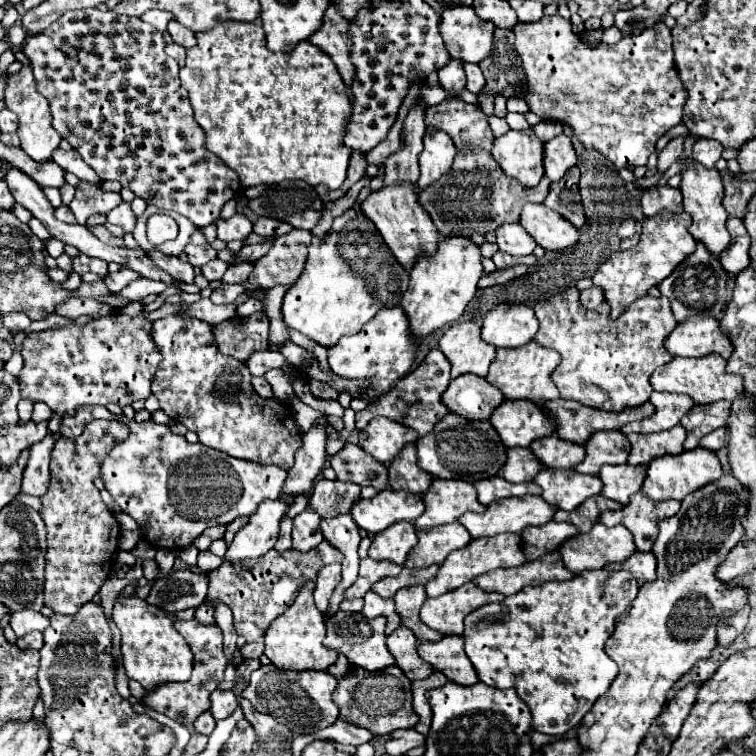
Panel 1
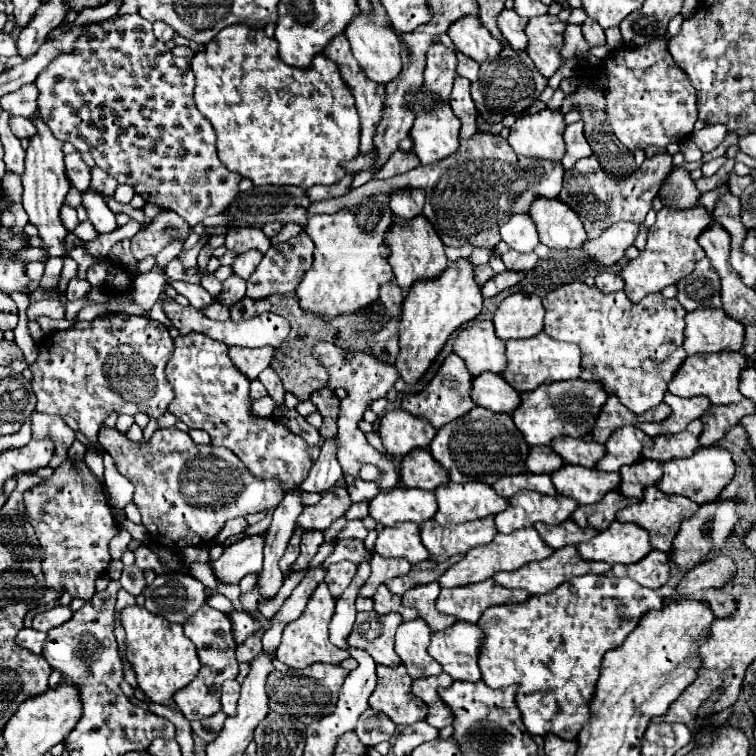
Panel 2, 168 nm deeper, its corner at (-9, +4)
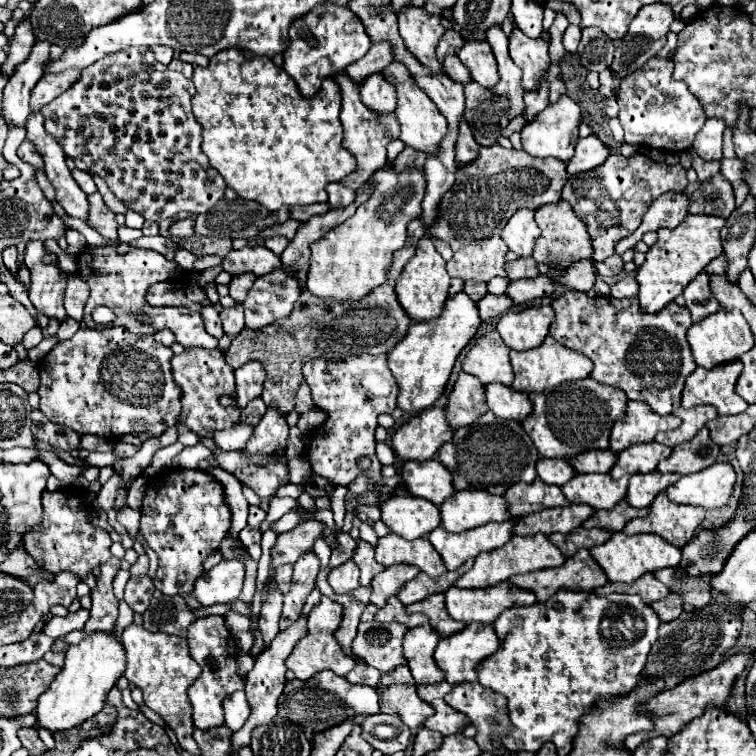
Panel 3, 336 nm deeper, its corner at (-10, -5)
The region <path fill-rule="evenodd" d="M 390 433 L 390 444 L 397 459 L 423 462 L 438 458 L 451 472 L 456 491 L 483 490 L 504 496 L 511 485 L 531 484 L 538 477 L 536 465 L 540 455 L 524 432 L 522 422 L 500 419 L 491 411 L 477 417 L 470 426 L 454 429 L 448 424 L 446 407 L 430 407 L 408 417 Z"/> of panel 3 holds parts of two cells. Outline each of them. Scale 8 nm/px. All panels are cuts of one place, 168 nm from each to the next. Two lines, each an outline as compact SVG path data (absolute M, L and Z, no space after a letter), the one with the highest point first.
M430 407L408 417L390 433L390 444L397 459L423 462L437 458L439 448L452 440L454 428L448 424L446 407Z
M489 411L470 426L454 429L452 440L439 448L437 458L451 472L456 491L483 490L504 496L511 485L531 484L538 477L536 465L540 455L522 422L500 419Z

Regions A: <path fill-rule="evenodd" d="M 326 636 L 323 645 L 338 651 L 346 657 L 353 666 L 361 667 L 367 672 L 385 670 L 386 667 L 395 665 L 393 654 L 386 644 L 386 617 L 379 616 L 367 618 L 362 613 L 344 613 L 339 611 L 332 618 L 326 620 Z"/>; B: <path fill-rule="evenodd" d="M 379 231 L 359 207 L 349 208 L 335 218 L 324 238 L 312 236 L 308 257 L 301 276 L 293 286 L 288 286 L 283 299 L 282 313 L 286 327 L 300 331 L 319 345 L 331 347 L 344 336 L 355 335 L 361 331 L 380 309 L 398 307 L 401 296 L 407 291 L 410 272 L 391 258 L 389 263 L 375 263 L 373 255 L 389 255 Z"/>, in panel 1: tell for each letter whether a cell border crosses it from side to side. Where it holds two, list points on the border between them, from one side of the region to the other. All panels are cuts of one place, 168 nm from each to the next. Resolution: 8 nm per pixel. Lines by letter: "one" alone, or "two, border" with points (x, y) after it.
A: one
B: one

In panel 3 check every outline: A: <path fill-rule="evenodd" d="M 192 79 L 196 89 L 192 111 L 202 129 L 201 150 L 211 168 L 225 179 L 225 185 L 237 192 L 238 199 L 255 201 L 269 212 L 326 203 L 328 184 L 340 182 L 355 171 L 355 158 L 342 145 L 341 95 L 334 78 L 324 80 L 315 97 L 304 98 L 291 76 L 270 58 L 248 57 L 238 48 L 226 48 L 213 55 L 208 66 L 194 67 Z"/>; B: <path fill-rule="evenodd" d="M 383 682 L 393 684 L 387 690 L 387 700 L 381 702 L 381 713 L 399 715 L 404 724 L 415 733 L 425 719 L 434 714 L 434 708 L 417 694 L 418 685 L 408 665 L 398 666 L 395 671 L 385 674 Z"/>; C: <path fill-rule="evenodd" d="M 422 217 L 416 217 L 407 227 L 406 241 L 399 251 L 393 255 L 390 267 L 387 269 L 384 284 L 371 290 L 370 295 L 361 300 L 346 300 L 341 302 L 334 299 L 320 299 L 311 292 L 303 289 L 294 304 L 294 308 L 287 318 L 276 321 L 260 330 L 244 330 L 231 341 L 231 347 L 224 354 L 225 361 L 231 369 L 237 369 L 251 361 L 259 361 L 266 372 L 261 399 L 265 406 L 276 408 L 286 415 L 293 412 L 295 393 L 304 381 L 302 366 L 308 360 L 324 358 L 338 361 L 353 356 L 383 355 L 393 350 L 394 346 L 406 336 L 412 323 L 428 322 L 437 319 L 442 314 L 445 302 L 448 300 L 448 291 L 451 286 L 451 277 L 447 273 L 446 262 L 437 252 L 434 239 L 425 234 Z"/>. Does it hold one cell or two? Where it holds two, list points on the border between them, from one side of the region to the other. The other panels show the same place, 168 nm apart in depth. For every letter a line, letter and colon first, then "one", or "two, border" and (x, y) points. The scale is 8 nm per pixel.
A: one
B: one
C: two, border (425, 236), (417, 243), (415, 253), (404, 264), (394, 281), (396, 300), (412, 322)

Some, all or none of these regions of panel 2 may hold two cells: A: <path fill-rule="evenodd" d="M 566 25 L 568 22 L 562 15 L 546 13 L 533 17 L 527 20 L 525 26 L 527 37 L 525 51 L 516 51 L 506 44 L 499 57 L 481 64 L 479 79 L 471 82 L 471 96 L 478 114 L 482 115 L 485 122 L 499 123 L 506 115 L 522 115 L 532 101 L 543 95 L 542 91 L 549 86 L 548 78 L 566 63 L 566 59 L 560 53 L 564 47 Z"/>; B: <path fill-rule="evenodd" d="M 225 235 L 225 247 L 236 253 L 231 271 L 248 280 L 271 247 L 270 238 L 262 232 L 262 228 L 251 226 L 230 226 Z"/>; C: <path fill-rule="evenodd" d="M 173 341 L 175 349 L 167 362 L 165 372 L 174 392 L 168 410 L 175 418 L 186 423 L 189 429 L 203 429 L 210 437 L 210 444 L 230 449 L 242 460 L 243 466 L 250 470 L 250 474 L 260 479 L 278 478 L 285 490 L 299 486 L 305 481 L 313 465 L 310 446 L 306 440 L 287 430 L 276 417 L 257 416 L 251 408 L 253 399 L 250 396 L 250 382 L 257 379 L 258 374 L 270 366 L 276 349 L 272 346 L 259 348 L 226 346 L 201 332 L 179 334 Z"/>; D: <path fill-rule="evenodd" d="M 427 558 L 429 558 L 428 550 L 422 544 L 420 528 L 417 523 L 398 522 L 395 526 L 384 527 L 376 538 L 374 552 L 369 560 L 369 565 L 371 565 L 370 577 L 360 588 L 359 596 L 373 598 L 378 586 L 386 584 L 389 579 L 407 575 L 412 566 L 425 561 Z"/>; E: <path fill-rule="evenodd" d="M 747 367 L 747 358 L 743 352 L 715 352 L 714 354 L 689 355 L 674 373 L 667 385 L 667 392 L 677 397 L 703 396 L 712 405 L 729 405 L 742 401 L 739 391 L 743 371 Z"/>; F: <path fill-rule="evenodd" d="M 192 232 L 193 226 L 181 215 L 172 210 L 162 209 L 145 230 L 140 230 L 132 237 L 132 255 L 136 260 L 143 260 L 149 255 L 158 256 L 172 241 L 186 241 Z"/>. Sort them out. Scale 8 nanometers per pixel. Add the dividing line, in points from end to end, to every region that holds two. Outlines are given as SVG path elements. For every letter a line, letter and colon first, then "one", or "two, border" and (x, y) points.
A: two, border (525, 51), (534, 63), (534, 66), (545, 76), (549, 77)
B: two, border (263, 253), (259, 249), (251, 249), (236, 254)
C: two, border (229, 346), (227, 349), (229, 359), (251, 379)
D: two, border (374, 552), (384, 557), (403, 557), (413, 565)
E: one
F: one

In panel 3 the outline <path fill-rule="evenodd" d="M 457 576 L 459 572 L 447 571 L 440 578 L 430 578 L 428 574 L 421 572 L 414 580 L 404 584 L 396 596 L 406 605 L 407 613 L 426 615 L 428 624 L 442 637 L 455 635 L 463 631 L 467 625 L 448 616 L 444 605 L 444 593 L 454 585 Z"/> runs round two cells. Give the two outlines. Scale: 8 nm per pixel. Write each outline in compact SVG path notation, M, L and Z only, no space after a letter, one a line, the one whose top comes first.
M447 571L440 578L430 578L425 572L421 572L414 580L410 580L396 594L404 605L410 605L419 600L426 600L428 596L445 593L459 576L459 572Z
M444 593L428 596L426 600L419 600L413 604L406 605L407 613L423 613L428 617L428 624L435 628L439 635L446 637L455 635L467 626L466 623L456 622L448 616L444 605Z

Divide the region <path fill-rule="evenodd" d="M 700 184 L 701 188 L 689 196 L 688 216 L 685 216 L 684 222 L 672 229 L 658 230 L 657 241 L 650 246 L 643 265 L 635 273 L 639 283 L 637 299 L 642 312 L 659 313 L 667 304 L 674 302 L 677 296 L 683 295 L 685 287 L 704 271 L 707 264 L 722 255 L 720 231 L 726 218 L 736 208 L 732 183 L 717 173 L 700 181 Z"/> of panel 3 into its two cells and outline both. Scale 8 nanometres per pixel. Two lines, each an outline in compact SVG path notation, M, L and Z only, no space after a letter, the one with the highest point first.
M717 173L700 184L701 188L689 196L688 214L729 218L736 208L732 183Z
M688 214L679 226L658 230L657 241L650 246L643 265L635 273L639 283L637 299L640 311L659 313L667 304L674 302L677 296L683 295L685 287L704 271L707 264L722 255L720 231L725 221L725 218L718 216Z

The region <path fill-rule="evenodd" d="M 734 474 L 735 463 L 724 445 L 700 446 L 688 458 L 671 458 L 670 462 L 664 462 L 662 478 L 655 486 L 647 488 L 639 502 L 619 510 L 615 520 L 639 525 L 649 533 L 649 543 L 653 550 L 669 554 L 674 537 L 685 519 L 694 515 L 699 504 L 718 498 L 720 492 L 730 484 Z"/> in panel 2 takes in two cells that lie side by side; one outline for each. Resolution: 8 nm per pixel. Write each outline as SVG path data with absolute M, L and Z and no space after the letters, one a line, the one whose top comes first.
M724 445L700 446L688 458L671 458L670 462L664 462L662 478L655 483L655 487L659 487L662 493L682 495L696 504L701 504L718 498L720 492L730 484L734 474L735 463Z
M651 486L643 494L643 499L639 500L636 504L619 510L615 520L621 523L629 522L639 525L639 527L642 527L642 529L649 533L649 543L653 550L665 551L665 553L669 554L679 527L685 522L685 519L694 515L698 507L699 504L694 503L693 500L687 497L662 493L659 487Z

